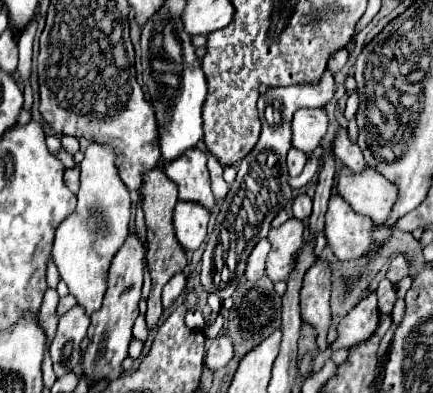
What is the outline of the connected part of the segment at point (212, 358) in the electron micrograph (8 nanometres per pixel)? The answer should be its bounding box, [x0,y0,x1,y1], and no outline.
[205,335,233,371]

